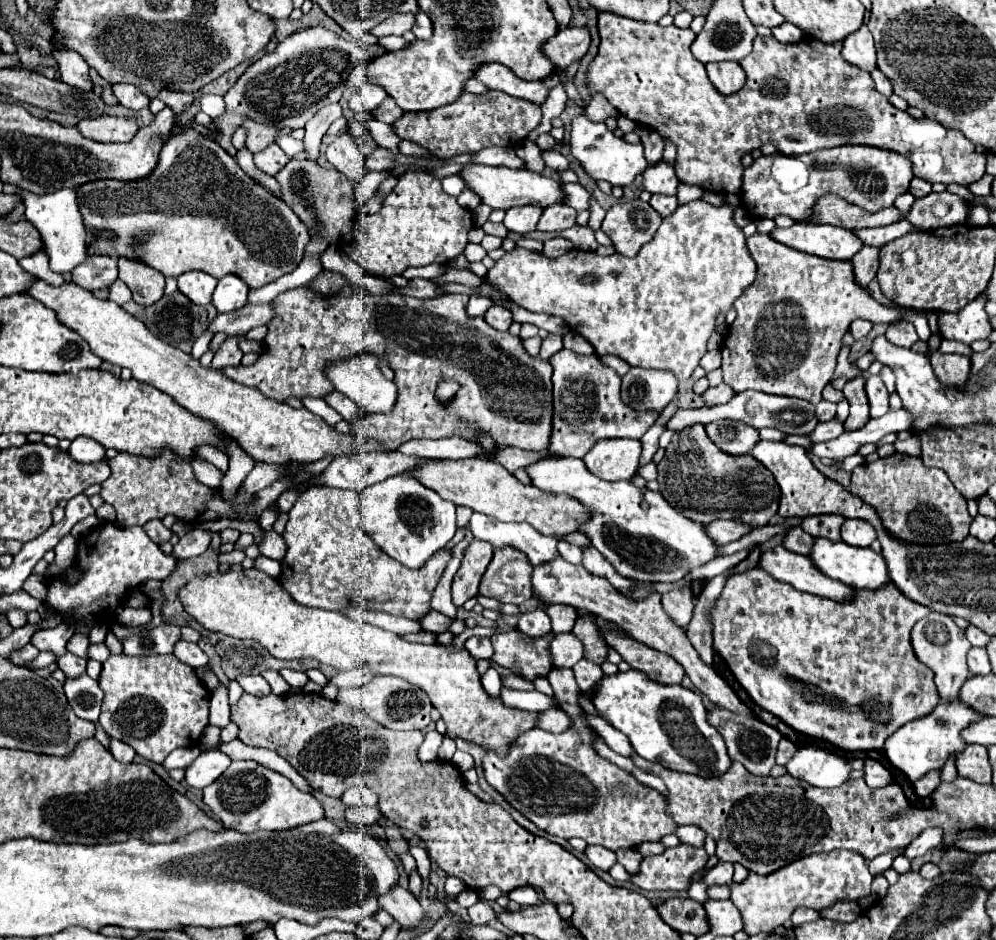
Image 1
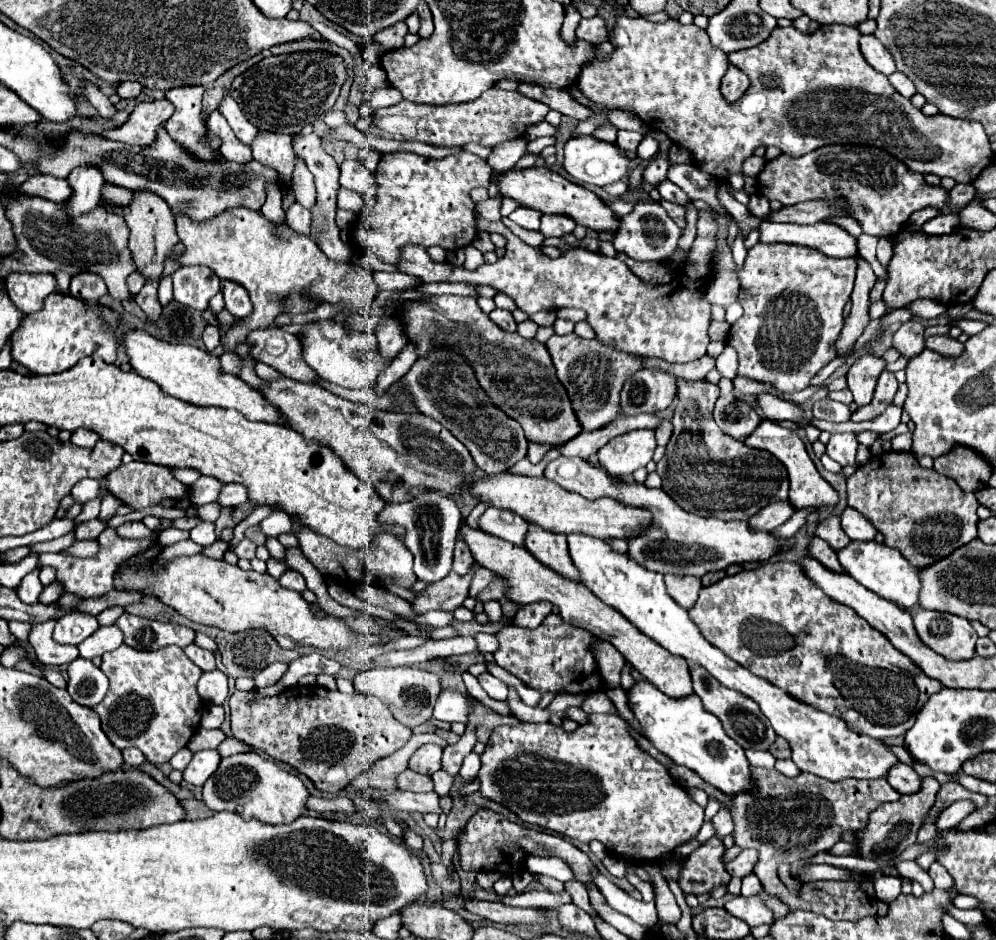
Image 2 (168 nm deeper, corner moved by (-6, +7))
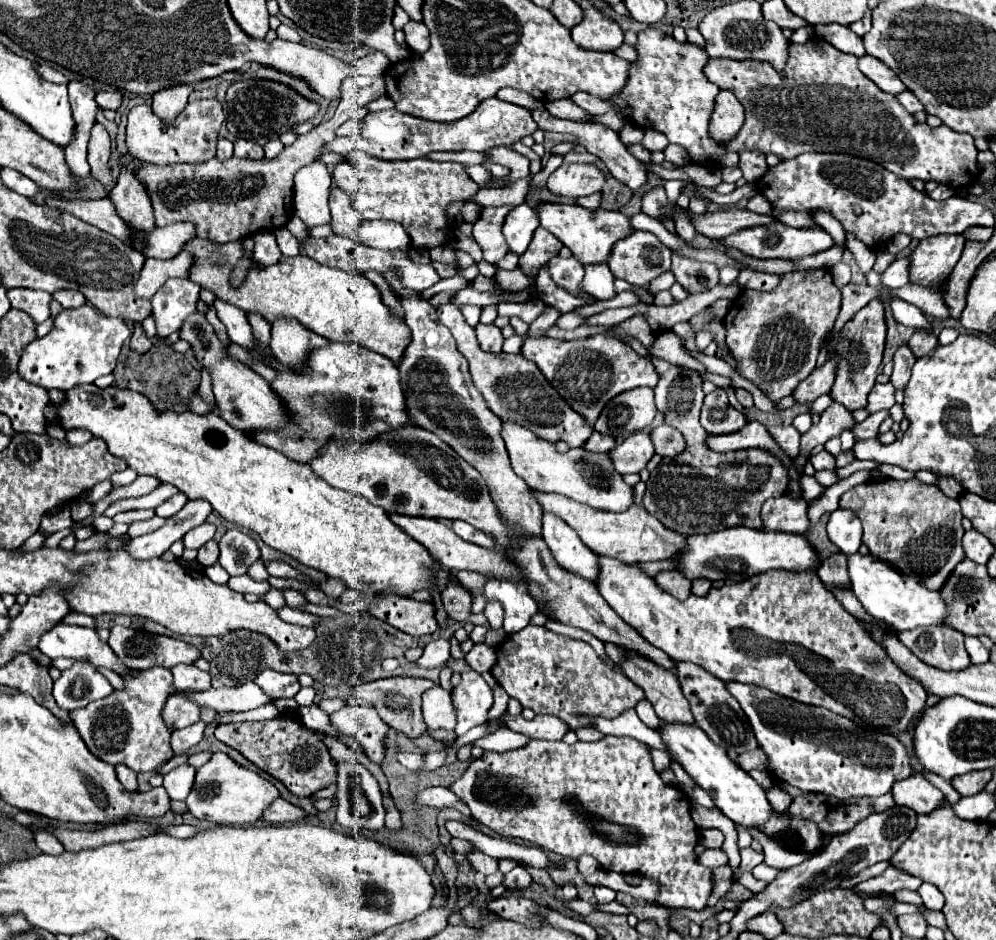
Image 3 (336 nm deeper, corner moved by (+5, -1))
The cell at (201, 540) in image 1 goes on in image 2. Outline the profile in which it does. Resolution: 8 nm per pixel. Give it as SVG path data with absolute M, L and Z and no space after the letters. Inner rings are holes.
M198 522L192 530L190 530L190 540L194 540L200 546L210 546L218 540L216 532L214 532L214 522Z

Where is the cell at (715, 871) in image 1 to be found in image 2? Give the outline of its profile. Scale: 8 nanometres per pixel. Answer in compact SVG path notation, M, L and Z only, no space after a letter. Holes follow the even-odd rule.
M752 848L742 850L734 860L730 860L730 862L726 864L728 872L730 872L732 876L736 876L736 878L744 878L744 876L752 874L754 866L756 866L756 850L752 850Z

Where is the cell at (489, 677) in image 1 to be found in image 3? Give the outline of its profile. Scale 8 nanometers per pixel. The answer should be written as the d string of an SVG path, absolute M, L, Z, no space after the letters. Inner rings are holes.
M463 672L463 680L453 690L453 704L457 708L455 734L463 736L469 728L487 722L487 710L493 706L493 692L481 674Z

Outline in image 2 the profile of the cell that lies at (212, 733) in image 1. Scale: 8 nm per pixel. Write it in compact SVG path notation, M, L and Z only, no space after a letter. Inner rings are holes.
M210 706L204 710L204 716L200 720L200 728L220 728L224 720L224 708L222 706Z

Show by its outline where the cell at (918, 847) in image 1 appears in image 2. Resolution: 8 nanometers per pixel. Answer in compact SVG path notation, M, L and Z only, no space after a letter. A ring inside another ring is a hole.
M958 800L956 804L950 804L938 818L938 832L950 830L956 824L960 824L960 820L964 820L968 814L972 814L976 810L976 804L972 804L972 800Z

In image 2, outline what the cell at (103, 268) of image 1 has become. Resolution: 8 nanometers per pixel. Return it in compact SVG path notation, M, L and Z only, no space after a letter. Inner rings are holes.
M82 272L82 274L74 276L70 282L70 294L76 298L82 298L86 302L96 302L106 292L108 290L106 290L104 280L100 276L90 274L90 272Z

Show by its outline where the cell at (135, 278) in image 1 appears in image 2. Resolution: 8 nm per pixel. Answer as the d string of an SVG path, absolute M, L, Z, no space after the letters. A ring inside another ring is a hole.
M134 190L134 198L126 208L126 224L130 228L130 240L128 240L128 248L132 250L134 262L138 266L138 272L142 276L148 278L148 282L144 284L144 288L136 294L136 304L144 310L148 322L156 322L162 306L156 298L156 290L158 290L158 280L164 268L164 260L170 254L172 246L178 244L178 234L176 234L176 222L174 222L174 214L170 212L170 206L166 204L164 198L156 196L154 192L146 192L146 190Z

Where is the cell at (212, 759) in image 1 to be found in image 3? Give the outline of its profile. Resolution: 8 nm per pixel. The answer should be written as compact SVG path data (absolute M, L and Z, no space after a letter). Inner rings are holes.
M183 764L173 768L169 774L165 774L163 786L171 796L171 800L185 800L189 796L195 782L195 772L197 770L191 764Z

